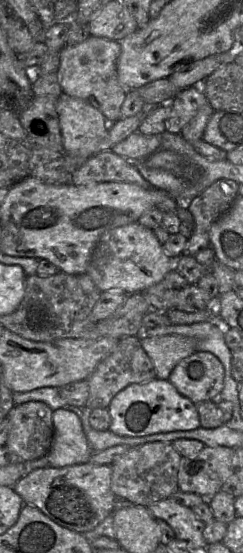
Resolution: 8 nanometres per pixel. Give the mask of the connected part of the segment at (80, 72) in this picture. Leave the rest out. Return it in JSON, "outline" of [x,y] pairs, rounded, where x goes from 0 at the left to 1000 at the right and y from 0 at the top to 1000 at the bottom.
{"outline":[[[370,63],[325,80],[272,81],[243,96],[235,132],[255,166],[366,184],[461,222],[498,215],[494,199],[527,165],[481,139],[481,108],[494,94],[490,74]]]}

